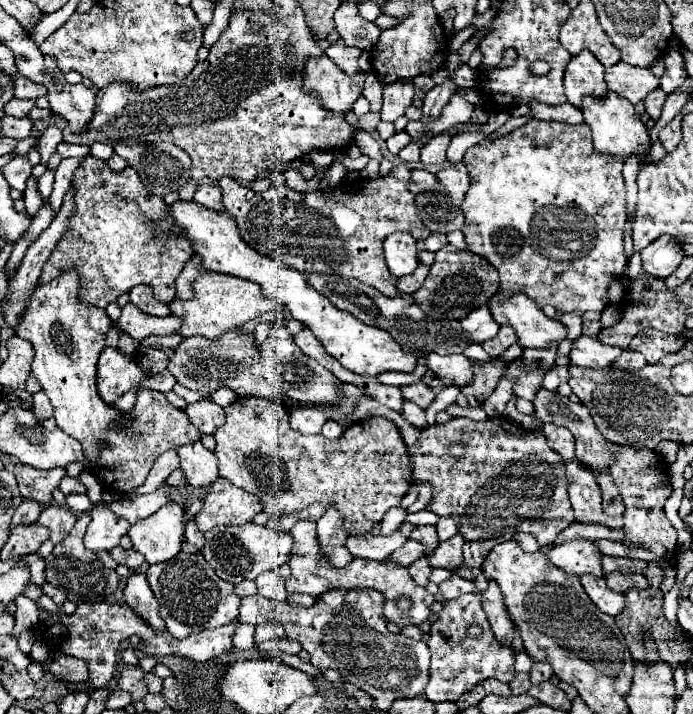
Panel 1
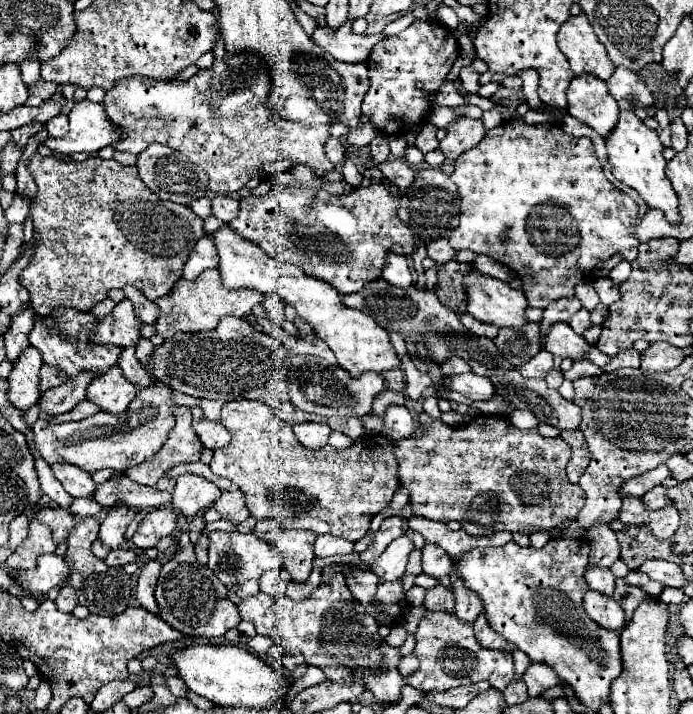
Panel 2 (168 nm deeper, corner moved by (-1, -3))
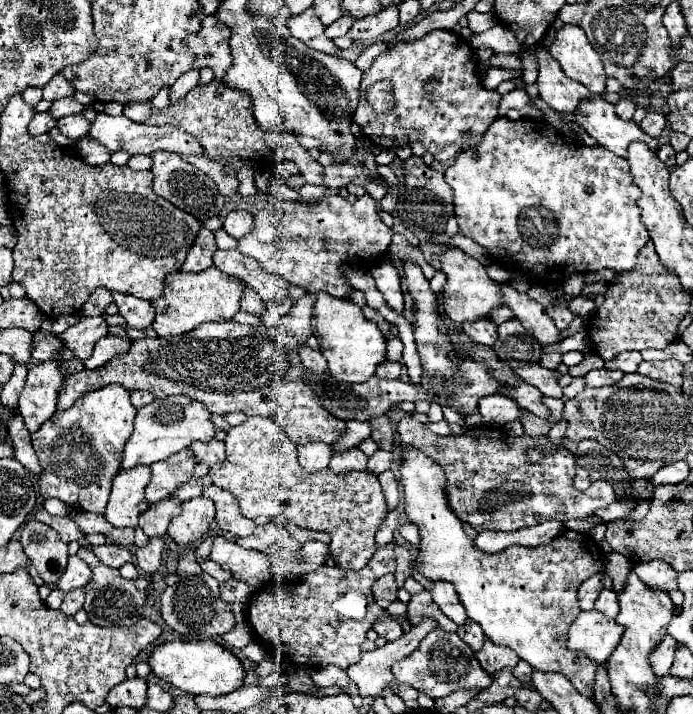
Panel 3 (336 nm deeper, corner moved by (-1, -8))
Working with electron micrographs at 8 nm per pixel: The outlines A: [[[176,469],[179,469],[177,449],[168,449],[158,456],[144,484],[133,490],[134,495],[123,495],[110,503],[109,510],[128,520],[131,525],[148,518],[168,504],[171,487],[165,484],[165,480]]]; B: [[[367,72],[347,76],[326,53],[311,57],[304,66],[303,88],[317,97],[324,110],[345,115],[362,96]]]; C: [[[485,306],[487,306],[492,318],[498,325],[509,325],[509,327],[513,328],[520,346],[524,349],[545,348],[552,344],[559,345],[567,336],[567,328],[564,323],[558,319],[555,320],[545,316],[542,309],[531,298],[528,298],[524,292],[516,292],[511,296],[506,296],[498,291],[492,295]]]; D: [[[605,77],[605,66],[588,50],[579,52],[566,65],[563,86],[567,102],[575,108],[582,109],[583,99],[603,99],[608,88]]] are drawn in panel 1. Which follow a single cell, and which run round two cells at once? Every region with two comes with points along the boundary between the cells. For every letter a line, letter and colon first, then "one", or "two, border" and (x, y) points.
A: two, border (164, 483), (153, 492), (134, 494)
B: one
C: one
D: one

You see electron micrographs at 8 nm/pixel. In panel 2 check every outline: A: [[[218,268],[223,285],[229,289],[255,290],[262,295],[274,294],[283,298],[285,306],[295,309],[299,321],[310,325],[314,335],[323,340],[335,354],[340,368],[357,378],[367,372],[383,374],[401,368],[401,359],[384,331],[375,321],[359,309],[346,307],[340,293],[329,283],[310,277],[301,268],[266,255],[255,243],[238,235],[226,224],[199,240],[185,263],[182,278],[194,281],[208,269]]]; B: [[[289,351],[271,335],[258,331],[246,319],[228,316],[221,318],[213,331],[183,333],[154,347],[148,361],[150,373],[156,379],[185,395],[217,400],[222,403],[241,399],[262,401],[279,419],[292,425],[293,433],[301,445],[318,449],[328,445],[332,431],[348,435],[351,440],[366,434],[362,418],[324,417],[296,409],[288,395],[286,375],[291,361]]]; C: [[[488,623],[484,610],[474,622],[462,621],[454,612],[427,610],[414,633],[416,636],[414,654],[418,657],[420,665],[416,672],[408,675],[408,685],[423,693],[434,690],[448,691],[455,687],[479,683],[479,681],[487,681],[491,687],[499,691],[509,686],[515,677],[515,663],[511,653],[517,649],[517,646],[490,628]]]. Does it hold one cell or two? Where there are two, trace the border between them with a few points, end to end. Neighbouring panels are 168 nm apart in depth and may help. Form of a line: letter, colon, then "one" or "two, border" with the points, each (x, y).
A: two, border (208, 235), (216, 250), (218, 267)
B: two, border (292, 425), (302, 420), (315, 420), (324, 422), (332, 430)
C: two, border (474, 622), (473, 630), (475, 637), (484, 646), (511, 652)

